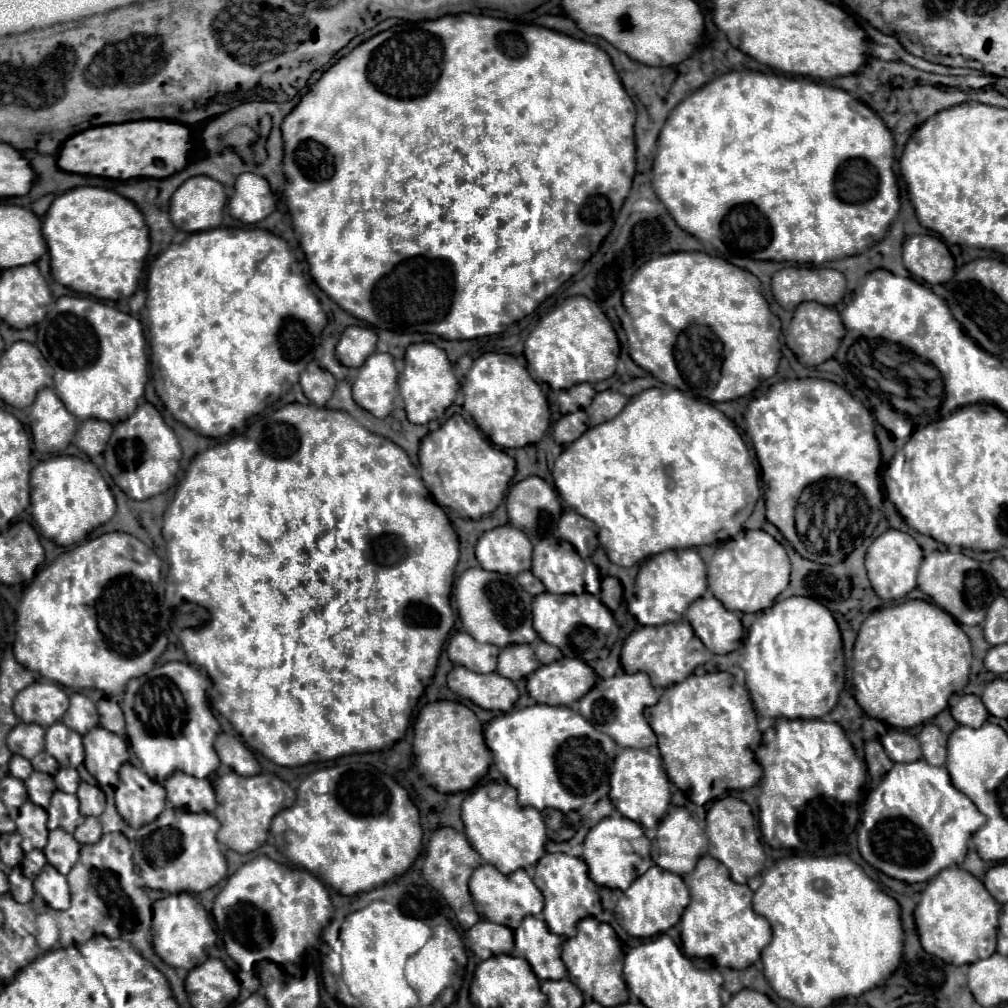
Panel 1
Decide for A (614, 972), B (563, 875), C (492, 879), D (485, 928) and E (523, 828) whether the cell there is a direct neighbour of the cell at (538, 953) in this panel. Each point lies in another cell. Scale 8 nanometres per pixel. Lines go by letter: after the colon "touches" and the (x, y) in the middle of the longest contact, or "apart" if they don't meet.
A: touches (562, 959)
B: touches (550, 929)
C: touches (524, 917)
D: touches (513, 941)
E: apart

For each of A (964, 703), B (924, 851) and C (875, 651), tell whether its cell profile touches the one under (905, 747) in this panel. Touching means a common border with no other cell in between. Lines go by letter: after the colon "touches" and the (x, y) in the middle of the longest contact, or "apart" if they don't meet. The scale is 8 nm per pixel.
A: apart
B: touches (908, 762)
C: touches (899, 728)

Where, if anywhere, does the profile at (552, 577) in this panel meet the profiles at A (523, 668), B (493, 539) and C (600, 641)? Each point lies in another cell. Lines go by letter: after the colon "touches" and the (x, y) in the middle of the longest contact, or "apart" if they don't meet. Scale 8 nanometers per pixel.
A: apart
B: touches (531, 556)
C: touches (559, 593)

